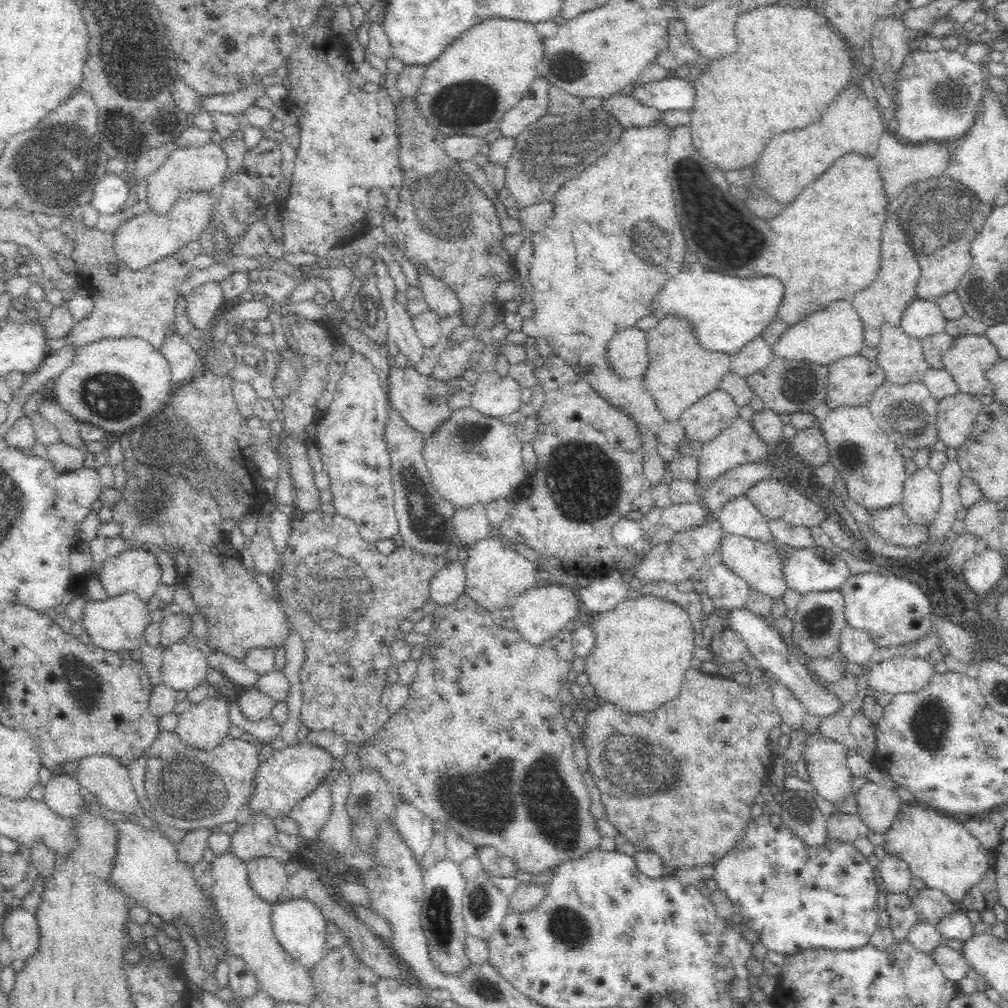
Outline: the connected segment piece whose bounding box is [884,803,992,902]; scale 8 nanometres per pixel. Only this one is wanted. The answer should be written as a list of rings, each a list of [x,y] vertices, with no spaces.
[[[915,803],[905,804],[896,820],[894,820],[894,826],[885,833],[888,842],[884,845],[884,848],[886,851],[900,853],[908,861],[912,874],[922,879],[926,887],[942,889],[953,901],[962,902],[968,894],[968,890],[978,886],[984,880],[984,876],[988,874],[988,870],[991,869],[992,854],[970,833],[962,820],[954,822],[952,818],[944,818],[944,816],[948,815],[941,815],[931,808],[926,810]]]

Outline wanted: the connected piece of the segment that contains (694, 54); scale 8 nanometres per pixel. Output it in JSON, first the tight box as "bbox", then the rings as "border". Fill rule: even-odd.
{"bbox":[657,21,700,70],"border":[[[673,21],[671,23],[670,38],[669,52],[661,56],[657,62],[660,66],[666,70],[677,69],[680,66],[690,66],[699,61],[700,50],[692,47],[683,22]]]}

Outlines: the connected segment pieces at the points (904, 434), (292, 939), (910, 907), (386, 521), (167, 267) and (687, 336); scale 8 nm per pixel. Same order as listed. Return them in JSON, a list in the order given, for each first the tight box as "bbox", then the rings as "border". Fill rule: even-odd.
[{"bbox":[868,380,940,452],"border":[[[887,380],[882,386],[878,386],[868,405],[872,416],[896,447],[907,446],[916,452],[926,446],[932,448],[940,439],[936,427],[938,402],[936,395],[932,395],[923,381],[899,385]]]},{"bbox":[272,899,328,969],"border":[[[292,899],[284,902],[277,901],[272,908],[272,925],[276,937],[283,944],[283,948],[307,969],[320,962],[325,954],[328,920],[320,911],[316,903],[306,899]]]},{"bbox":[886,892,917,939],"border":[[[904,892],[886,893],[886,910],[889,914],[889,927],[895,939],[906,938],[908,929],[917,921],[917,914],[910,894]]]},{"bbox":[315,352,400,544],"border":[[[354,352],[336,382],[332,402],[318,414],[316,419],[318,438],[315,444],[322,453],[323,469],[331,477],[330,491],[333,496],[331,504],[338,514],[352,518],[364,540],[374,544],[400,534],[399,520],[395,512],[395,487],[391,478],[391,461],[385,441],[386,413],[385,396],[370,359],[362,353]]]},{"bbox":[59,219,203,350],"border":[[[69,219],[62,223],[59,230],[62,234],[74,235],[80,241],[70,258],[76,264],[76,272],[83,281],[81,286],[90,293],[93,302],[89,313],[84,318],[78,319],[68,334],[62,337],[64,348],[74,350],[104,339],[130,337],[148,339],[152,345],[160,348],[164,338],[169,335],[168,327],[173,324],[178,314],[176,308],[183,280],[194,268],[195,256],[203,252],[199,241],[190,242],[167,258],[156,260],[138,270],[133,270],[124,262],[118,262],[119,272],[112,275],[108,264],[116,260],[115,231],[84,227]]]},{"bbox":[644,314,734,419],"border":[[[664,314],[647,332],[650,368],[644,381],[654,390],[656,403],[668,419],[682,414],[693,402],[718,387],[722,377],[732,368],[734,355],[710,350],[702,345],[696,321],[682,314]]]}]

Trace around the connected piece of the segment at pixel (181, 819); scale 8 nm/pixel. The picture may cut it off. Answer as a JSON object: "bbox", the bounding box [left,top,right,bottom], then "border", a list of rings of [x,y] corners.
{"bbox":[145,730,258,832],"border":[[[174,730],[160,731],[149,748],[145,768],[147,798],[154,808],[153,816],[186,832],[193,828],[219,828],[234,816],[249,797],[250,783],[258,766],[254,742],[244,738],[224,738],[212,750],[201,750]]]}

